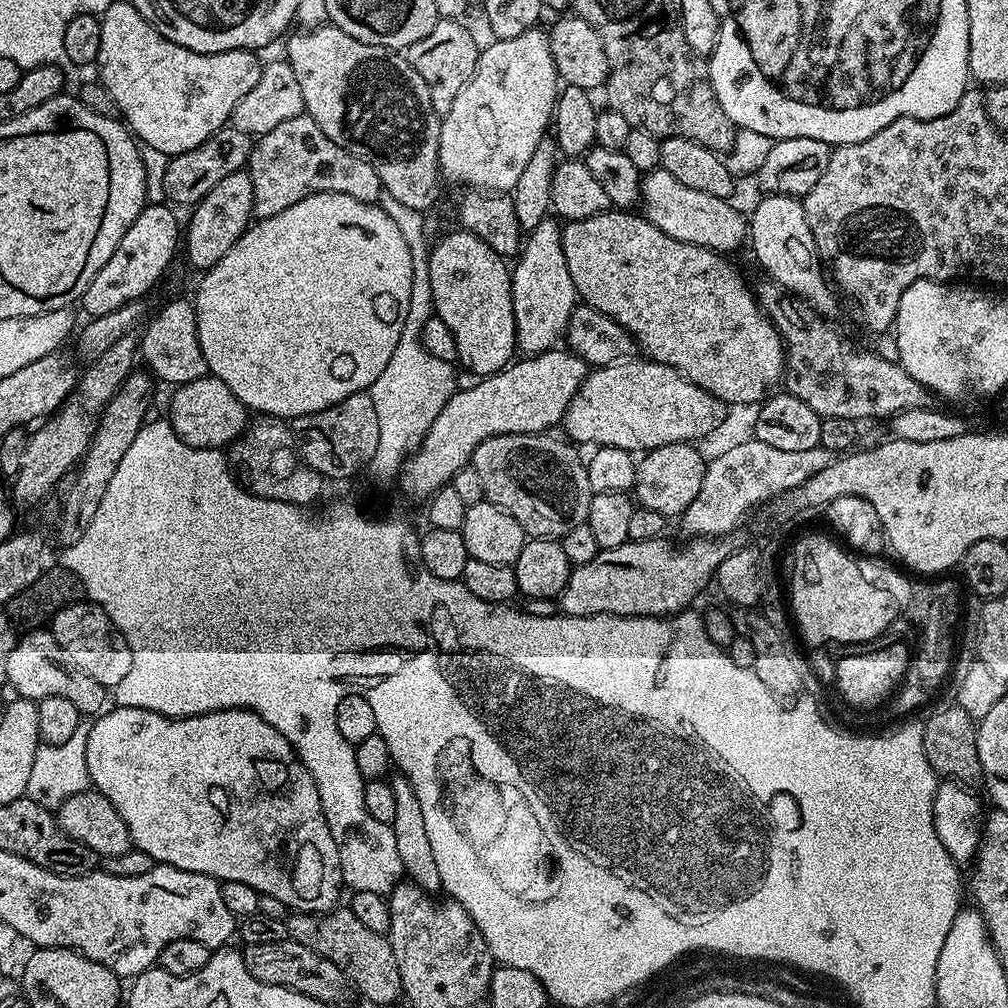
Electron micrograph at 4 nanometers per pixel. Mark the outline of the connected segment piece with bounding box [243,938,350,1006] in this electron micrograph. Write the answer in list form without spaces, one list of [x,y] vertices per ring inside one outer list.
[[[291,938],[283,940],[280,944],[267,944],[266,946],[249,944],[243,949],[243,953],[246,970],[250,970],[250,974],[254,974],[258,982],[266,982],[301,992],[310,998],[326,1002],[329,1006],[336,1006],[336,1003],[347,992],[350,992],[348,980],[342,974],[342,970],[334,966],[334,962],[322,958],[322,954],[302,946]]]

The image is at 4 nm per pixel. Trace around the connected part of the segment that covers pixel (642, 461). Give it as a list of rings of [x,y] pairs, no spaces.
[[[691,443],[667,444],[661,448],[645,451],[639,457],[636,465],[636,483],[634,485],[634,496],[638,501],[639,507],[654,510],[666,518],[672,518],[672,516],[679,517],[688,509],[690,504],[698,498],[699,491],[702,490],[704,475],[708,469],[706,456],[703,456],[696,448],[699,447],[693,446]]]

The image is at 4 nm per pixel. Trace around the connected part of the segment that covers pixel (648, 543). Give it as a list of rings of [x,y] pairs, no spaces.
[[[657,538],[655,540],[629,540],[627,544],[618,546],[617,548],[605,548],[598,553],[595,559],[586,564],[577,564],[573,567],[572,576],[568,579],[568,584],[565,586],[563,592],[558,597],[558,608],[563,615],[566,616],[659,616],[667,618],[676,615],[678,612],[685,611],[689,607],[688,604],[700,591],[703,590],[707,584],[715,577],[718,566],[722,566],[722,562],[729,554],[729,545],[724,545],[725,541],[720,538],[692,538],[675,552],[668,544],[663,544],[663,539]]]

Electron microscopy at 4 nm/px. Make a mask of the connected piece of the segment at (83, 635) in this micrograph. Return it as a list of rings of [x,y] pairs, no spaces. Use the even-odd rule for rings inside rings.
[[[81,602],[67,604],[58,614],[54,614],[50,621],[50,631],[53,638],[62,646],[62,650],[72,659],[75,668],[82,671],[94,682],[102,682],[102,686],[114,690],[126,674],[130,674],[132,655],[130,646],[123,636],[112,626],[112,619],[104,613],[99,604]]]

